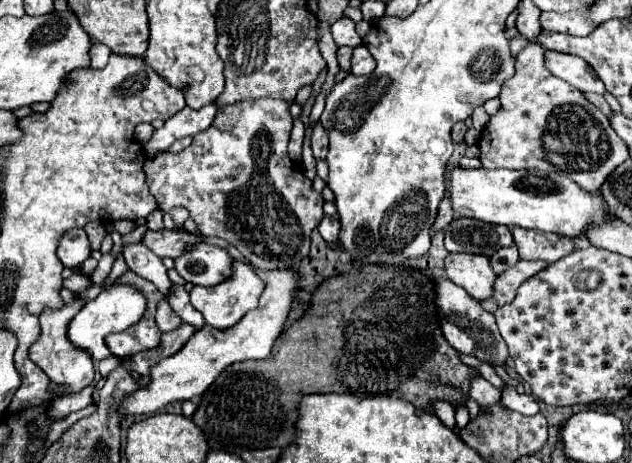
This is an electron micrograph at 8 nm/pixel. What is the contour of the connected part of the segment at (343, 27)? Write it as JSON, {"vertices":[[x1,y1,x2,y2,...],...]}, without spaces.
{"vertices":[[339,18,333,26,331,26,331,34,333,34,333,40,337,42,337,46,351,46,351,48,357,48,361,46,361,38,359,34,355,32,355,22,351,22,349,18]]}

